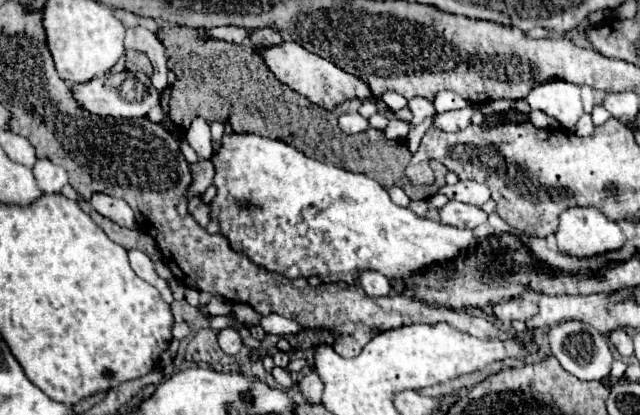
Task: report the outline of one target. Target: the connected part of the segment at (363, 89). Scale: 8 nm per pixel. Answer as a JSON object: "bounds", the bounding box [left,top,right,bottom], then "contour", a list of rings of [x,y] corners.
{"bounds":[258,42,372,110],"contour":[[[284,42],[280,46],[272,46],[272,48],[258,50],[258,52],[262,54],[264,62],[268,64],[268,68],[276,74],[276,78],[282,84],[286,84],[288,88],[292,88],[298,94],[302,94],[304,98],[308,98],[312,104],[322,106],[326,110],[332,110],[338,104],[346,102],[346,100],[352,100],[352,98],[366,100],[366,98],[372,96],[372,90],[370,90],[370,86],[364,80],[356,78],[354,74],[348,74],[348,72],[340,70],[330,60],[324,60],[318,54],[308,52],[306,48],[302,48],[296,42]]]}

